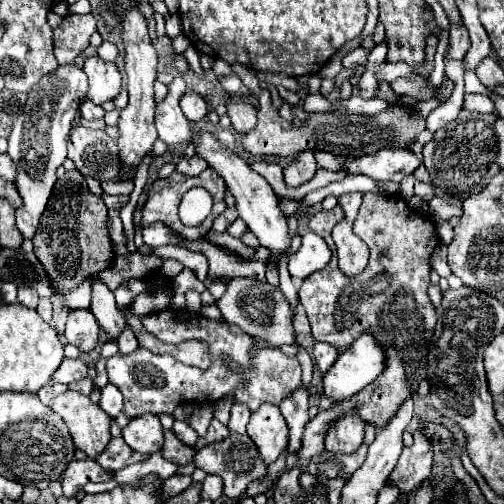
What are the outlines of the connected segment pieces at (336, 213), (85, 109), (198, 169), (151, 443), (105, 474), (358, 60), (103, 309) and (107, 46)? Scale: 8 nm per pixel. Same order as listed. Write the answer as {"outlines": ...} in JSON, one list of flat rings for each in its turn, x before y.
{"outlines":[[[336,205,336,207,330,209,330,211,318,211,318,213,314,213,314,217,310,219,310,229,312,229,314,233,318,233,318,235,330,245,332,253,334,253,334,241,332,241,330,233,332,233,334,225,340,223,342,219,344,219,344,209,342,209,340,205]],[[86,99,86,101,80,105,80,115,82,115,82,119,92,121,92,119,100,119,100,117,104,117,106,113,104,113,104,109,102,109,100,105,92,105,92,101]],[[180,155,180,161,176,163,176,171,184,173,188,177,200,175,206,167,208,167,208,163,202,157,184,157,184,155]],[[146,413,146,415,132,419,130,425,122,429,122,437,130,449,144,453,144,455,152,455,162,449,164,429,156,415]],[[86,457,82,461,72,459,68,463,68,469,62,475,62,489,66,497,76,497,76,493,88,483,88,481,108,481,110,471,100,467,94,459]],[[358,47,358,49,350,51,350,53,342,59,342,65,348,67,348,69,354,69,354,67,366,67,366,63,368,63,368,53,370,53,368,49]],[[92,281,92,303,90,311,94,313,98,325,110,335,110,339,116,339,124,329,124,315,118,309,112,291,102,281]],[[104,41,100,47,98,47,98,57,102,57,104,61,116,61,118,57,118,47,110,41]]]}

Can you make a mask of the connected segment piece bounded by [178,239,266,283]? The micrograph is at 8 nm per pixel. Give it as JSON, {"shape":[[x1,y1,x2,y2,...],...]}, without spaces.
{"shape":[[206,239,200,241,182,241,180,247,186,247,188,251,198,251,208,257,210,273,208,277,256,277,261,283,266,283,266,265,264,263,242,263,236,253,230,253,228,249,216,247,208,243]]}

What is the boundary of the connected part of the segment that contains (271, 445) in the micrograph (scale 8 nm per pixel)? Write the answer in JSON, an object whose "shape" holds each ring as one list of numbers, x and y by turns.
{"shape":[[264,403,252,413,248,423,248,435,256,443,264,463,272,463,280,457,282,449,288,445,288,425,278,407]]}

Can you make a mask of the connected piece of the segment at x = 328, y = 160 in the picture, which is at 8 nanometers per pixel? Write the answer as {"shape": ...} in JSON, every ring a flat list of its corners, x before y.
{"shape":[[314,151,314,155,320,167,332,169,332,171,336,171,340,165,346,163,344,157,336,157,336,155,330,155,330,153,326,153,326,151]]}

